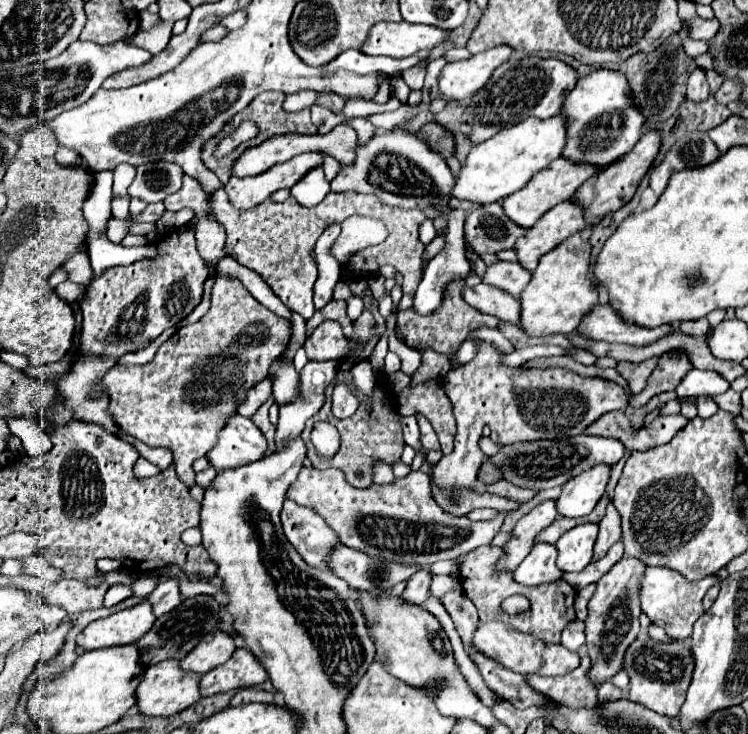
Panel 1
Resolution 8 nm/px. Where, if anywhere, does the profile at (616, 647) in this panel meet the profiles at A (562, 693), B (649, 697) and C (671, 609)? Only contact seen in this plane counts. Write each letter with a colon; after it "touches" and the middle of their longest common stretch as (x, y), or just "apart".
A: touches (590, 667)
B: touches (626, 649)
C: touches (639, 589)

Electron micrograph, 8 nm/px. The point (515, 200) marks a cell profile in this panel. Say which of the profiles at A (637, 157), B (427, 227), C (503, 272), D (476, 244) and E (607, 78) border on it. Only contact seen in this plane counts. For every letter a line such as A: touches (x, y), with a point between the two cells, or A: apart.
A: touches (584, 182)
B: apart
C: apart
D: touches (512, 219)
E: touches (580, 161)

